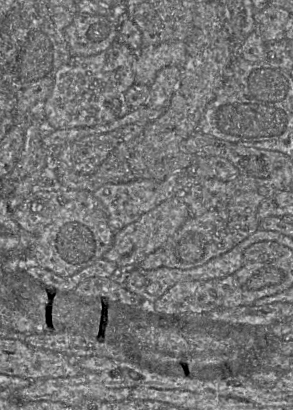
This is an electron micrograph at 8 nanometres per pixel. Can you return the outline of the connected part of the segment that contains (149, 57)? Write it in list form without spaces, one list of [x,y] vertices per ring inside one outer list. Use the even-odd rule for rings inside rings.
[[[179,40],[142,47],[133,63],[135,84],[150,86],[164,67],[181,67],[186,60],[186,54],[186,42]]]

